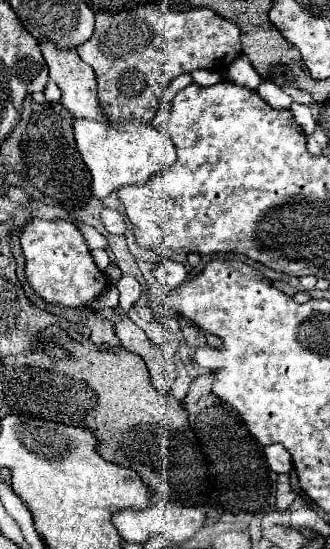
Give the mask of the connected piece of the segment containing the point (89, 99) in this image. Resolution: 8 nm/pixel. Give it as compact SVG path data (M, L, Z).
M40 43L42 55L46 59L46 65L50 67L50 79L60 87L62 91L62 99L60 103L72 113L72 119L80 119L80 117L88 117L94 121L108 121L108 117L102 115L100 109L100 101L98 101L98 83L96 83L96 75L92 71L90 65L86 65L78 53L72 51L58 51L52 43Z

